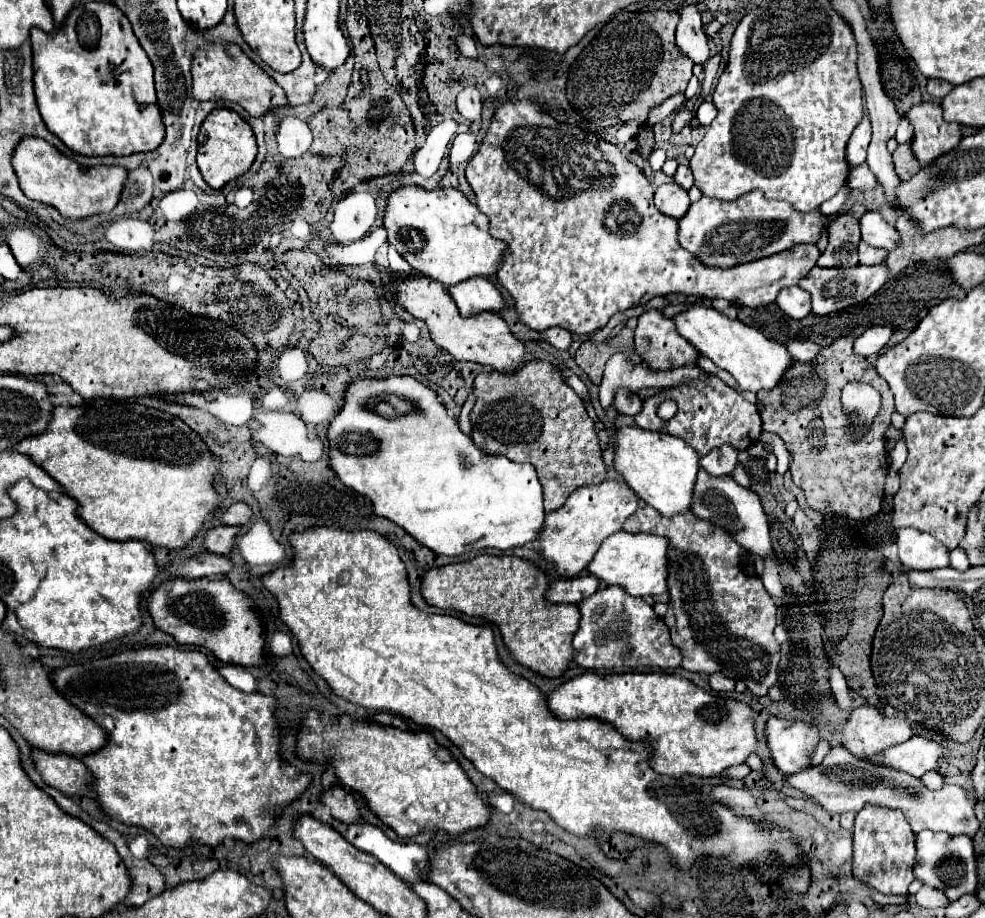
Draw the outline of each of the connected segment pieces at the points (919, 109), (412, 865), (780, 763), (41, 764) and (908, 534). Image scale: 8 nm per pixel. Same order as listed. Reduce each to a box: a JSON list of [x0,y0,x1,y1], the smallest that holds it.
[[907,103,961,165],[331,821,427,883],[765,717,819,775],[31,747,91,795],[897,527,949,571]]

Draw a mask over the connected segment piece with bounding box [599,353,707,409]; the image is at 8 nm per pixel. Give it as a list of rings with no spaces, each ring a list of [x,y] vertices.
[[[615,353],[607,365],[605,375],[599,385],[601,407],[607,409],[613,401],[617,389],[639,391],[643,387],[669,387],[687,379],[707,379],[707,373],[699,367],[675,367],[671,371],[653,371],[645,363],[633,363],[625,353]]]

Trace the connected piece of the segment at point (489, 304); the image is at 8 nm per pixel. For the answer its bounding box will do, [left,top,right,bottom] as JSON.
[447,277,505,317]

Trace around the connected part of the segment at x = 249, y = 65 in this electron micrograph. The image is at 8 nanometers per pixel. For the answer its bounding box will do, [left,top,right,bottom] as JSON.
[191,43,285,117]

